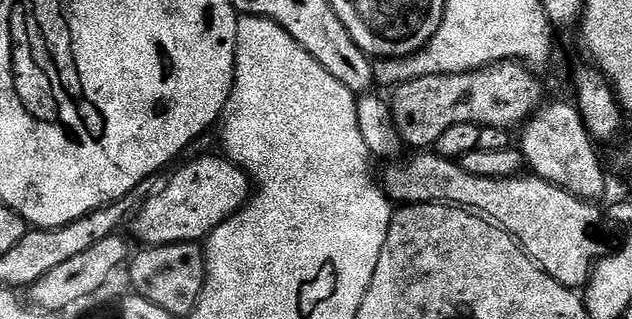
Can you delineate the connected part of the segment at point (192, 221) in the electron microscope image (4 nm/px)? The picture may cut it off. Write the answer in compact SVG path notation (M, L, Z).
M208 154L205 158L192 158L185 166L177 165L171 171L172 175L168 178L168 183L157 192L156 195L145 197L143 206L136 211L131 219L132 226L131 237L138 241L144 242L145 247L149 246L173 246L174 244L200 244L207 239L209 234L214 232L229 218L230 215L236 214L243 204L250 197L250 184L247 175L237 169L232 162L223 156Z

